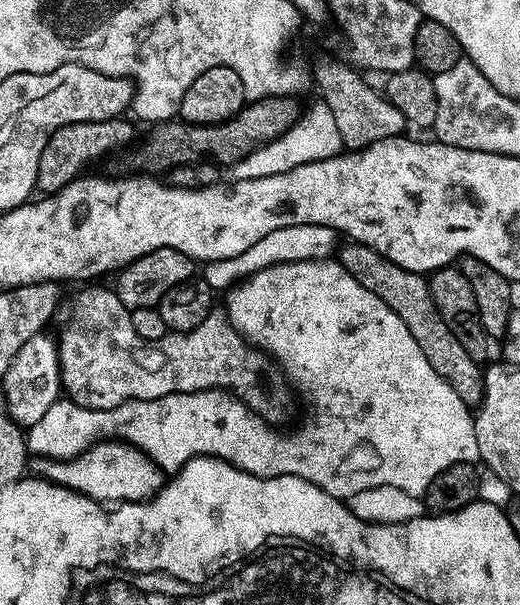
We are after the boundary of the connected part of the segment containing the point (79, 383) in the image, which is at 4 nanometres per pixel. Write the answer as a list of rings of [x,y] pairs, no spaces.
[[[91,289],[83,293],[72,307],[67,326],[57,333],[59,376],[62,388],[70,400],[87,409],[112,409],[126,401],[155,401],[170,393],[200,393],[206,389],[221,389],[236,397],[268,425],[279,427],[291,417],[291,393],[285,373],[262,348],[256,347],[223,315],[204,319],[187,333],[168,332],[160,341],[142,341],[131,322],[132,310],[121,303],[119,294],[107,289]]]

